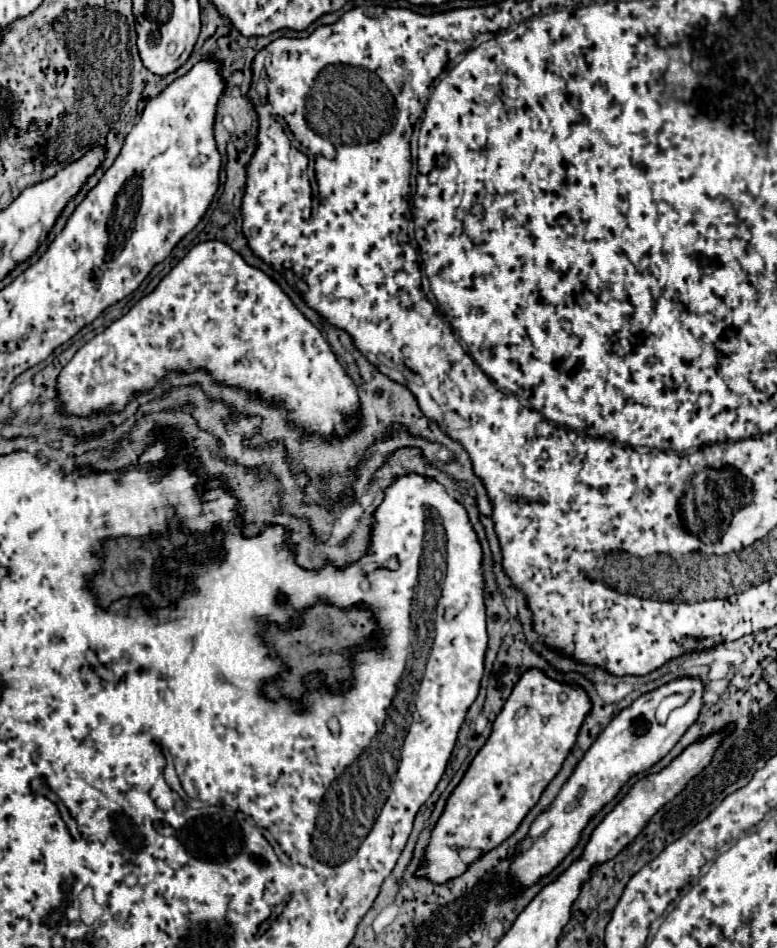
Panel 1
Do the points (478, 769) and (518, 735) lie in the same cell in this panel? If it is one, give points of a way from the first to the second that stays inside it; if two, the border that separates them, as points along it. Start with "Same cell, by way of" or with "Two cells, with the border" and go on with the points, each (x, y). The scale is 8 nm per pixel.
Same cell, by way of (504, 757)

